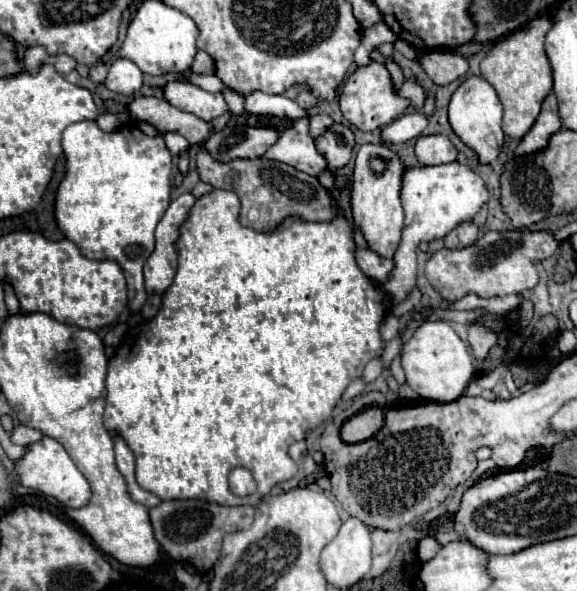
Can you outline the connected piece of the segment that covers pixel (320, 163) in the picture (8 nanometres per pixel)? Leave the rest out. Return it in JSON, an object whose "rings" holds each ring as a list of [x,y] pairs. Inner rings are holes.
{"rings":[[[309,117],[295,119],[289,129],[283,131],[275,147],[271,147],[263,159],[287,163],[307,175],[319,175],[325,169],[323,155],[317,153],[313,137],[309,133]]]}

